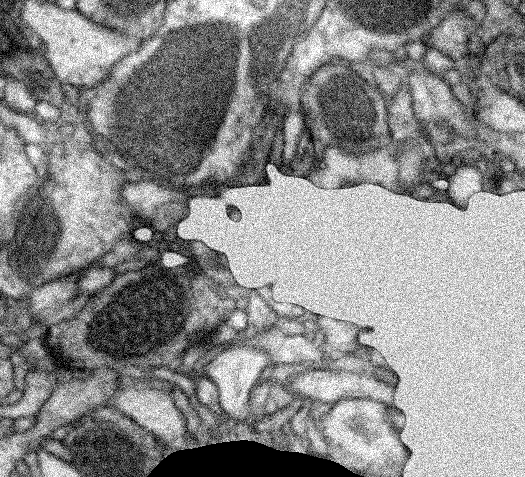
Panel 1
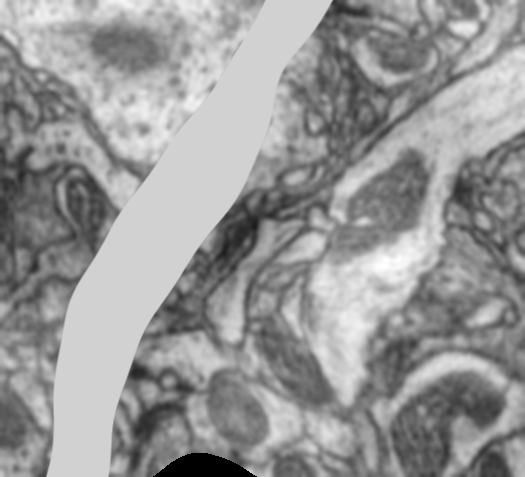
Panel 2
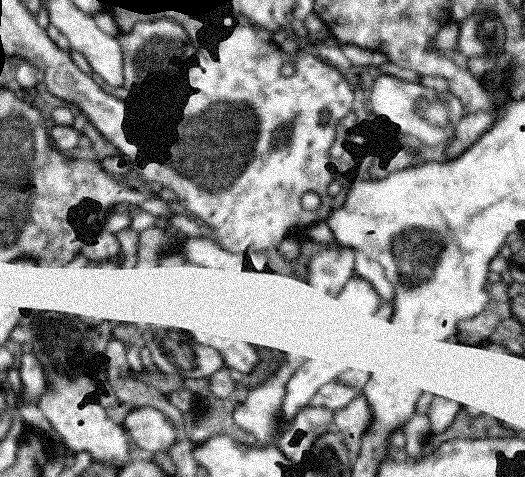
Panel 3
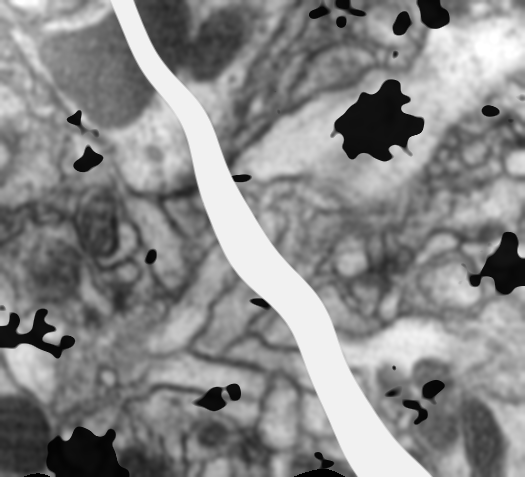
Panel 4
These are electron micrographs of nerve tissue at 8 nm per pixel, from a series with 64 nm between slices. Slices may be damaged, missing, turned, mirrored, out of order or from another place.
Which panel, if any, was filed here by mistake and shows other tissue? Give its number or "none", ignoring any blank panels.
none

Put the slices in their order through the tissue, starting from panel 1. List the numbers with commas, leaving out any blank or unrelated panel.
1, 4, 3, 2

